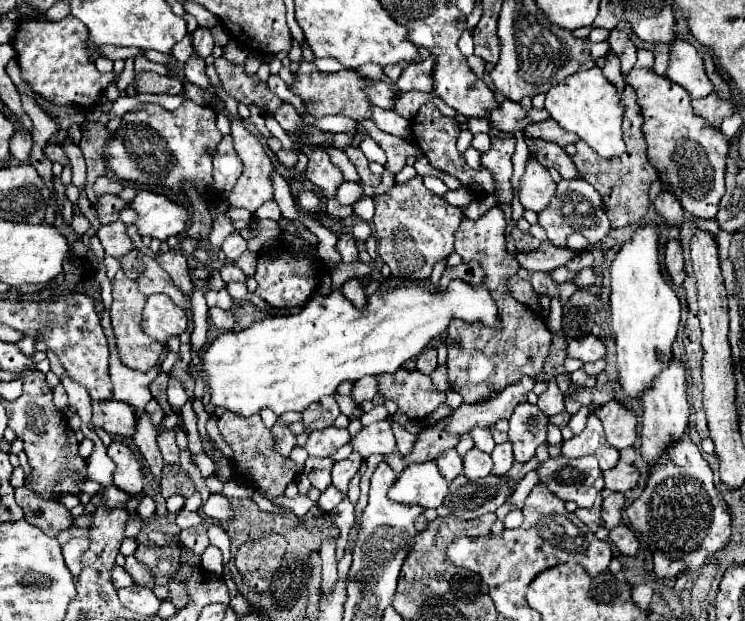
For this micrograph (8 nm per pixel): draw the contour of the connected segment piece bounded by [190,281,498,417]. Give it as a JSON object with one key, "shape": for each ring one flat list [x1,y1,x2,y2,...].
{"shape":[[454,281,446,293,432,293,424,287,376,291,368,297,368,307,364,311,354,309,354,305,342,295,342,289,338,287,328,297,314,295,296,315,268,317,256,321,248,329,226,331,218,335,212,343,206,345,200,365,190,365,190,369,194,379,200,379,210,391,210,403,224,407,238,417,260,415,262,409,270,409,276,415,282,415,284,411,304,411,320,397,332,395,342,381,358,381,366,375,394,373,408,359,420,355,420,351,436,335,442,335,452,317,462,321,482,321,484,325,498,327,496,303,484,285,476,289,462,281]]}

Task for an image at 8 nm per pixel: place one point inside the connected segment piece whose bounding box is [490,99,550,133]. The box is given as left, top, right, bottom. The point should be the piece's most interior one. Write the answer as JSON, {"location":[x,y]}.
{"location":[509,117]}

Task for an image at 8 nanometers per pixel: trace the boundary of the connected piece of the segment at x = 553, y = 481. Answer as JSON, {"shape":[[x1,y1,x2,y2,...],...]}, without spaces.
{"shape":[[548,457,536,467,536,475,538,483,548,485,558,499,574,501,578,507,592,507,596,493,604,487,602,471,594,457]]}

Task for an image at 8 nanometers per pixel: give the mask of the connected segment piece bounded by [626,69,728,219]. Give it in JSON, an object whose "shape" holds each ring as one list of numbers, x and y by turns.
{"shape":[[632,69,626,75,626,83,636,93,644,119,642,133,648,145,648,161,658,171,662,189,676,195,686,213,714,219,720,197,724,195,728,141,724,141,720,129,710,127,692,113,690,95,686,95,686,89,670,77,658,75,652,69]]}

